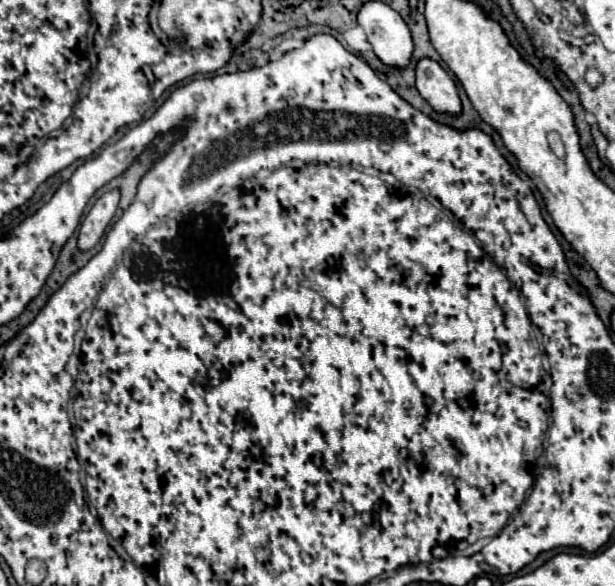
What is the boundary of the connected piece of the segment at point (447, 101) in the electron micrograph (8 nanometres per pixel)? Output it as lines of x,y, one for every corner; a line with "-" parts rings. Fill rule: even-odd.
420,58
416,66
416,88
420,96
436,110
460,114
460,98
454,80
432,58

